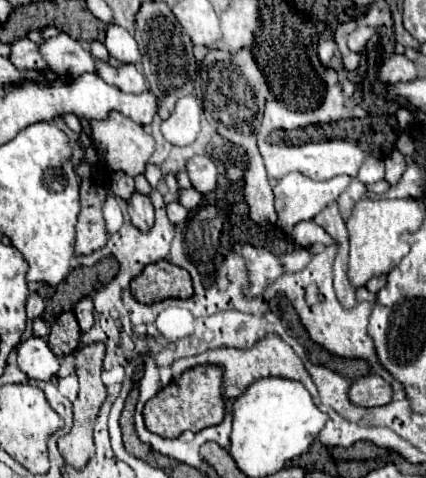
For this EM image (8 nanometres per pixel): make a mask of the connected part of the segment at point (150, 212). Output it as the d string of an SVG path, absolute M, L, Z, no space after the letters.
M136 191L134 197L130 197L130 201L128 201L128 213L130 213L132 223L140 231L148 231L154 225L154 207L152 207L148 195L142 195Z

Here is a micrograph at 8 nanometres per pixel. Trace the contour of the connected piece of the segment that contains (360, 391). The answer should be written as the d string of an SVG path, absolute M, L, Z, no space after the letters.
M366 375L352 383L350 401L362 407L386 405L392 401L392 387L380 375Z

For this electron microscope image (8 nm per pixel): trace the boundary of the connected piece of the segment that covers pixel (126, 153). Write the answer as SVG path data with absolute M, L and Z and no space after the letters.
M110 113L104 121L92 121L92 147L96 149L98 157L102 159L104 171L124 171L132 177L144 173L148 157L154 151L154 139L142 131L142 127L120 113Z

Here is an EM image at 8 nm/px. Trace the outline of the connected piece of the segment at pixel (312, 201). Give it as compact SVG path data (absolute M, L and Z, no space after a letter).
M296 173L300 175L300 183L296 183L296 179L292 183L280 183L274 187L274 205L276 205L276 213L278 213L278 227L286 233L292 231L292 227L298 223L298 221L304 221L304 219L312 219L314 215L318 215L324 207L328 207L330 203L334 203L340 193L350 185L352 177L334 177L330 181L312 181L308 177L304 177L302 173Z

